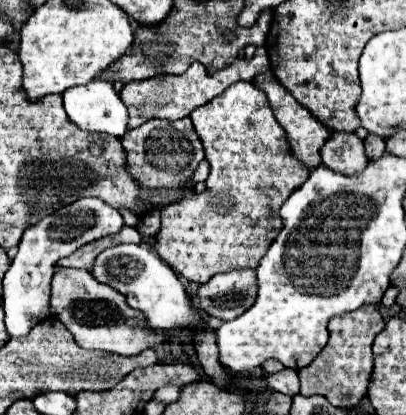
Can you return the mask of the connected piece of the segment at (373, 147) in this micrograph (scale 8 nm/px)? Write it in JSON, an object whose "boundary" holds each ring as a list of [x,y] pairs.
{"boundary":[[[370,134],[370,136],[366,138],[364,146],[366,146],[366,156],[368,156],[370,160],[378,160],[378,158],[386,152],[384,138],[380,138],[380,136],[376,136],[376,134]]]}

